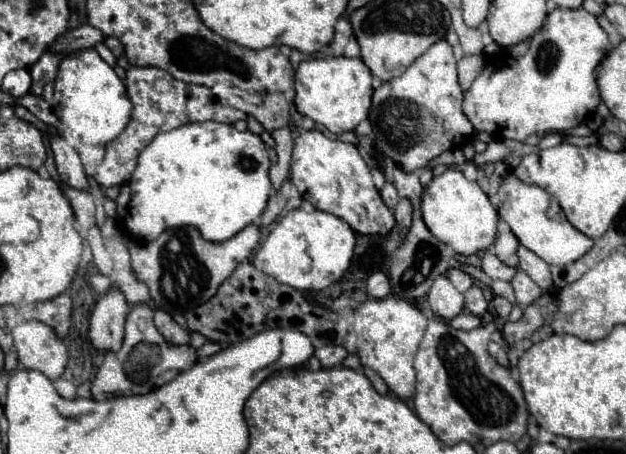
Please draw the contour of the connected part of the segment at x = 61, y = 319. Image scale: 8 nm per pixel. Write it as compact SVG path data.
M59 294L53 300L37 302L33 308L33 320L41 320L43 324L51 326L59 338L65 338L71 326L71 296Z

